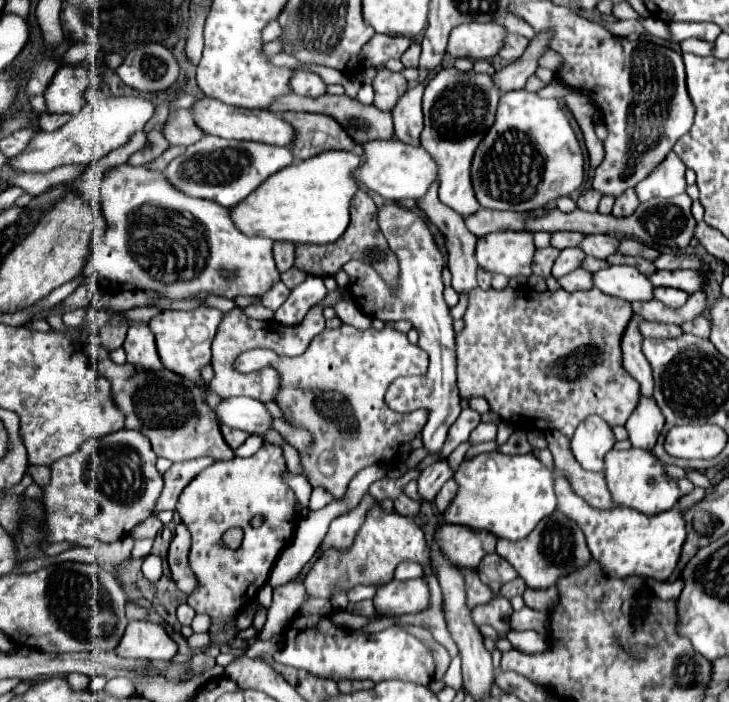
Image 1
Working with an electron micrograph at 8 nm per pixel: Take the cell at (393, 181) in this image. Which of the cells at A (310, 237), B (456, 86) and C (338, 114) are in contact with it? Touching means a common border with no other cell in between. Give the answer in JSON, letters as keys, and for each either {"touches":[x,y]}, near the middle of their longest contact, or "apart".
{"A":{"touches":[353,174]},"B":{"touches":[434,159]},"C":{"touches":[378,139]}}

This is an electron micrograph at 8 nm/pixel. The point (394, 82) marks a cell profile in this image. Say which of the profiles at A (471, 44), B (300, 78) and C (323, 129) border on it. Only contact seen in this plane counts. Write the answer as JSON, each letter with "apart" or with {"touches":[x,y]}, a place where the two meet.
{"A":"apart","B":"apart","C":"apart"}

